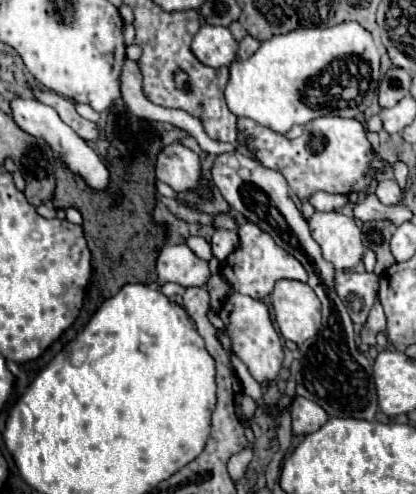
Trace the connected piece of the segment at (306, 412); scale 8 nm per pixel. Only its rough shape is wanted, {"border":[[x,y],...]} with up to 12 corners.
{"border":[[296,396],[292,432],[312,434],[328,422],[316,402]]}

